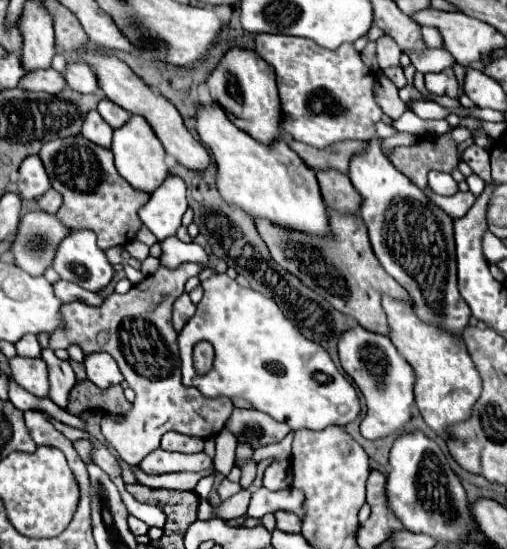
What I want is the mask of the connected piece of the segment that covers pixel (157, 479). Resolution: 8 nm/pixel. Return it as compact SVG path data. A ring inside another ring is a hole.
M132 467L132 471L138 477L138 481L148 485L148 487L178 489L178 491L188 491L190 489L192 491L202 477L208 477L214 471L214 467L210 467L206 471L200 471L200 473L168 473L168 475L148 475L140 467Z

